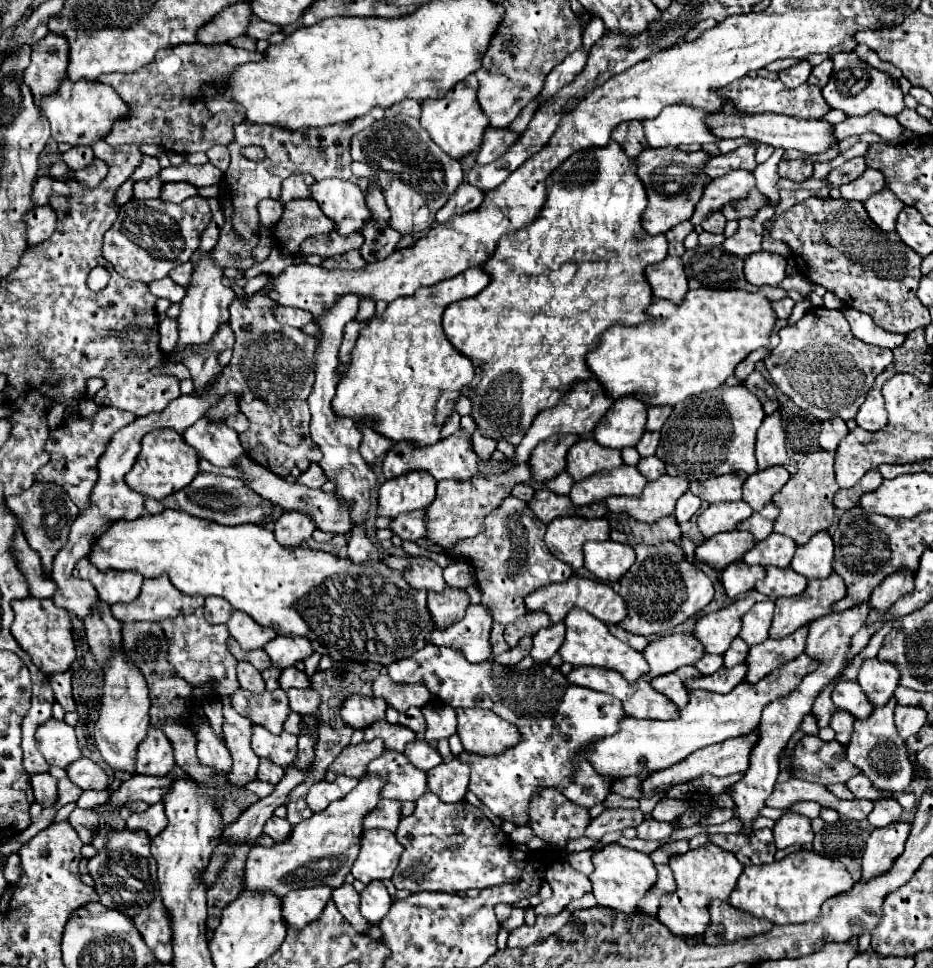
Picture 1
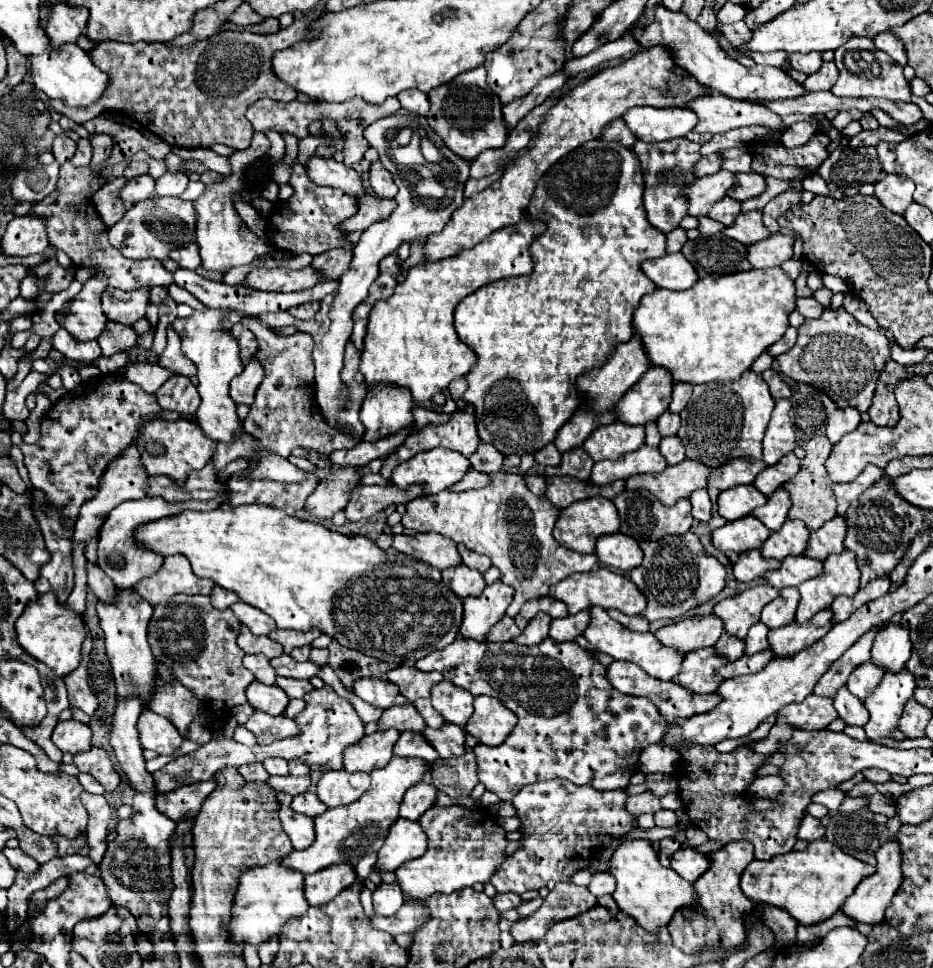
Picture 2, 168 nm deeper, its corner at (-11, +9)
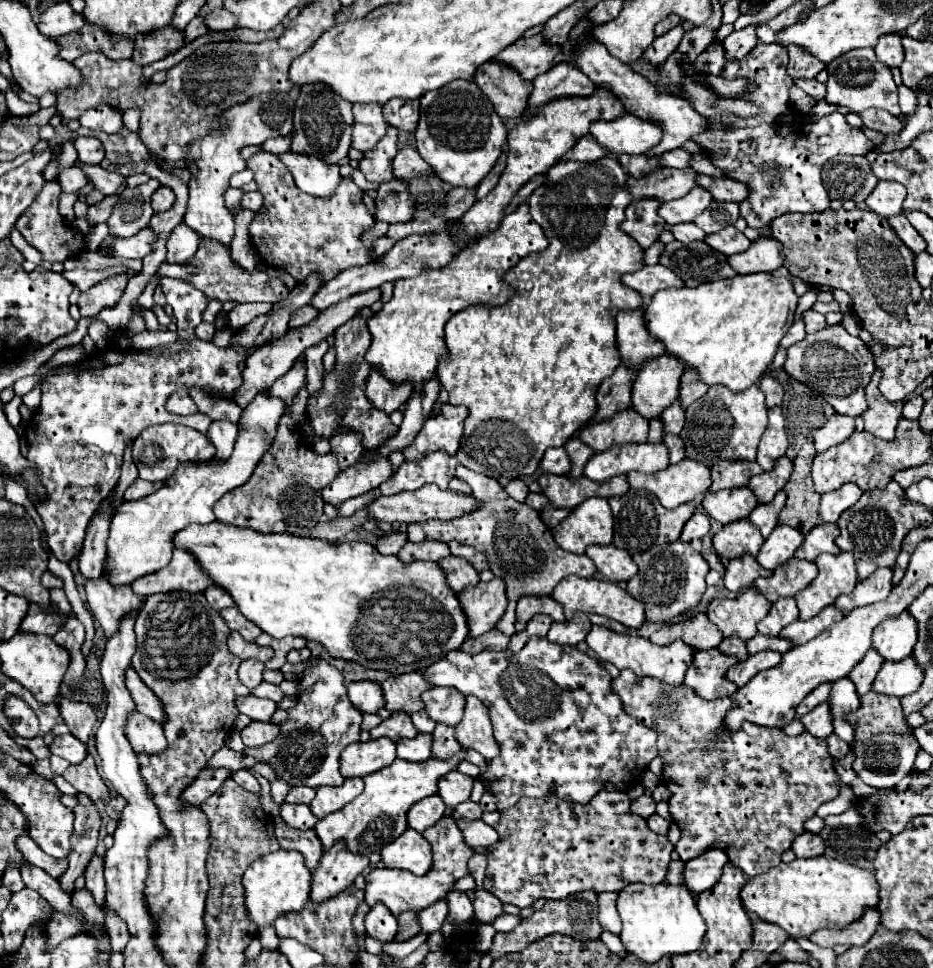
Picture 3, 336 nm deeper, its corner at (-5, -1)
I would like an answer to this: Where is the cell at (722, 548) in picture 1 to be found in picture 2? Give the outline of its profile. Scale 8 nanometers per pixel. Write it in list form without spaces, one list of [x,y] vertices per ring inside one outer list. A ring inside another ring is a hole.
[[[744,516],[740,520],[728,522],[722,528],[716,528],[712,532],[712,544],[722,550],[734,550],[734,552],[744,552],[752,548],[760,548],[764,540],[770,536],[770,530],[754,516]]]

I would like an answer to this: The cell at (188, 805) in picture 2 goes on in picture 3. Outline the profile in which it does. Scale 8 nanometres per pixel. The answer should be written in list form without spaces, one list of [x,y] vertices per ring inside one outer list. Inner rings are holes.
[[[204,768],[196,782],[184,790],[182,800],[200,806],[208,796],[212,796],[220,788],[220,784],[224,784],[226,778],[230,778],[230,772],[226,772],[226,768]]]

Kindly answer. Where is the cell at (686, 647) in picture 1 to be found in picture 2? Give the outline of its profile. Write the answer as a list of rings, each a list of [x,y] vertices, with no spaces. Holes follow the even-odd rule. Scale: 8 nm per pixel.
[[[714,614],[710,616],[696,616],[684,618],[680,622],[668,624],[660,628],[654,636],[660,640],[662,646],[670,646],[680,654],[688,654],[698,648],[710,648],[718,642],[722,634],[722,620]]]

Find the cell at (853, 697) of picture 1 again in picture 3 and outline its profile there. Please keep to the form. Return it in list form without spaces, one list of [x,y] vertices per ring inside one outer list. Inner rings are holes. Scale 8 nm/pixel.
[[[870,648],[870,652],[866,652],[864,660],[858,662],[852,672],[848,674],[850,680],[856,684],[856,690],[858,690],[858,696],[864,696],[870,688],[872,688],[872,682],[882,666],[882,656],[878,656],[878,652],[874,652],[874,648]]]

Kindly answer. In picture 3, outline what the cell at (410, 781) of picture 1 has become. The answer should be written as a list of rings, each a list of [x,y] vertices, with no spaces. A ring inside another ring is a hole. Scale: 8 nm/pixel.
[[[418,734],[410,740],[398,740],[398,758],[410,762],[422,762],[432,756],[432,734]]]

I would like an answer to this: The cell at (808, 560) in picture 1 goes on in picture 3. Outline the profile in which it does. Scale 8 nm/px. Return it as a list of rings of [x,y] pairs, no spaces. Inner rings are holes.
[[[818,524],[818,528],[812,528],[804,536],[804,542],[794,556],[800,560],[816,560],[822,552],[840,554],[840,548],[834,544],[838,532],[838,524]]]

